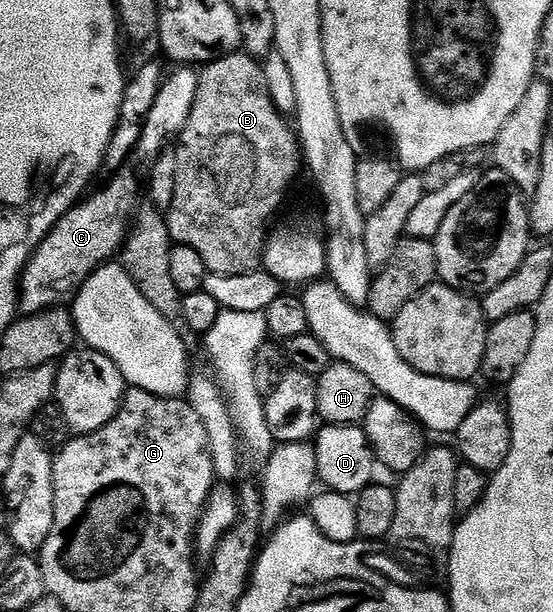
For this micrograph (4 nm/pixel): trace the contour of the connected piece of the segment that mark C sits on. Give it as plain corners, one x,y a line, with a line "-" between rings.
129,170
116,173
110,180
113,181
102,192
70,208
34,250
25,271
21,273
21,316
34,316
46,312
48,308
68,305
83,282
87,282
89,275
102,264
110,263
120,253
139,207
137,195
140,192
142,195
143,188
137,185
136,178

